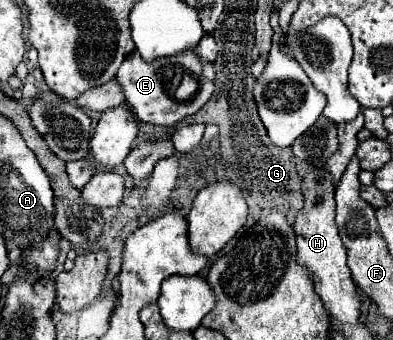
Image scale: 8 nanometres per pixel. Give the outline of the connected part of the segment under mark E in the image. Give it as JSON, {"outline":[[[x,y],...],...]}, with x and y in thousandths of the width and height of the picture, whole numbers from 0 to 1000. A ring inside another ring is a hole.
{"outline":[[[481,147],[481,153],[471,153],[471,159],[455,159],[455,165],[394,176],[394,182],[384,182],[384,188],[374,188],[374,182],[354,165],[354,153],[338,153],[338,159],[323,165],[318,182],[308,188],[308,200],[303,200],[303,212],[298,212],[298,235],[303,235],[308,259],[318,265],[323,306],[344,324],[344,335],[349,335],[349,347],[354,347],[359,359],[394,365],[394,371],[415,371],[415,376],[420,376],[420,371],[440,376],[440,371],[450,371],[450,359],[461,359],[471,341],[486,341],[486,335],[506,329],[506,324],[522,312],[522,300],[537,288],[537,276],[547,271],[547,247],[542,247],[537,235],[527,235],[511,206],[517,206],[517,188],[511,188],[506,165],[501,165],[491,147]],[[430,200],[466,200],[471,212],[486,212],[486,218],[496,218],[496,224],[506,229],[506,271],[491,282],[491,294],[481,294],[481,300],[450,300],[450,294],[435,282],[435,271],[425,265],[425,259],[430,259],[430,253],[425,253],[425,206],[430,206]]]}

